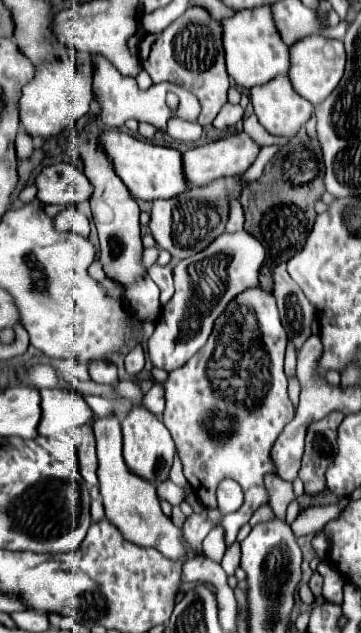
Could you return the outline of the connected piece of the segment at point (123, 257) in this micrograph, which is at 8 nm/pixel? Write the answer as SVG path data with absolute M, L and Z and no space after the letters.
M95 141L85 143L83 149L83 165L85 165L85 177L89 177L89 183L93 183L93 195L91 195L91 211L93 221L99 231L99 261L105 265L107 275L123 285L133 283L139 277L147 275L145 267L141 265L141 235L139 235L139 205L127 191L127 187L117 179L107 155L97 147Z

